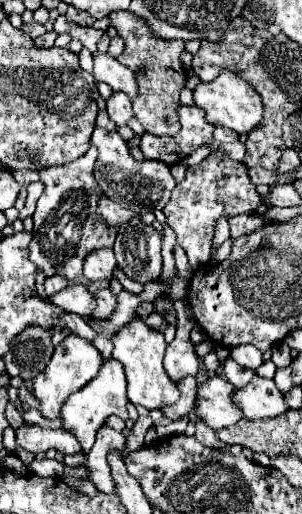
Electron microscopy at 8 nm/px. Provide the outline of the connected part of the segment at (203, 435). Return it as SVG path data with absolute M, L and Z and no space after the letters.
M198 422L198 424L196 424L196 434L194 434L194 438L196 438L200 444L208 446L208 448L230 448L230 446L222 444L222 442L216 438L216 432L214 432L212 428L208 428L204 422Z

